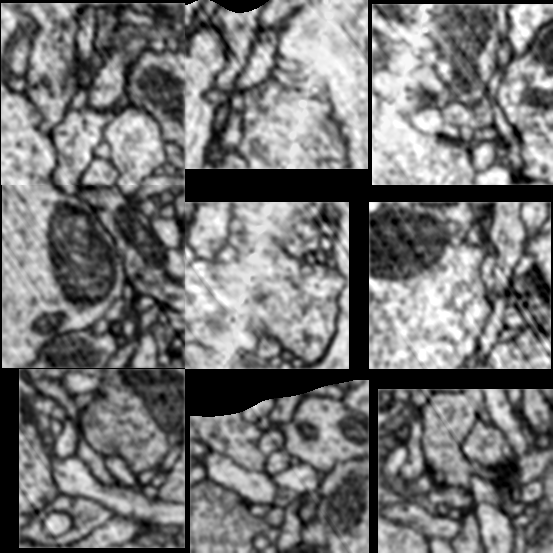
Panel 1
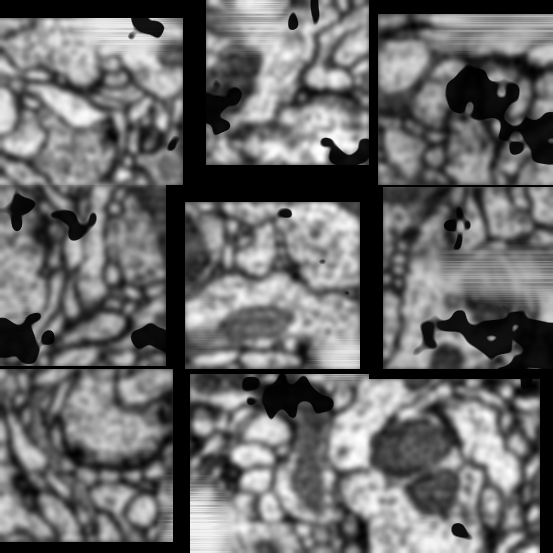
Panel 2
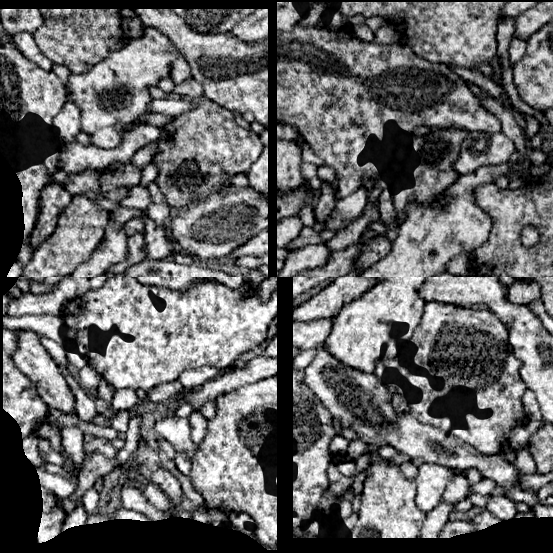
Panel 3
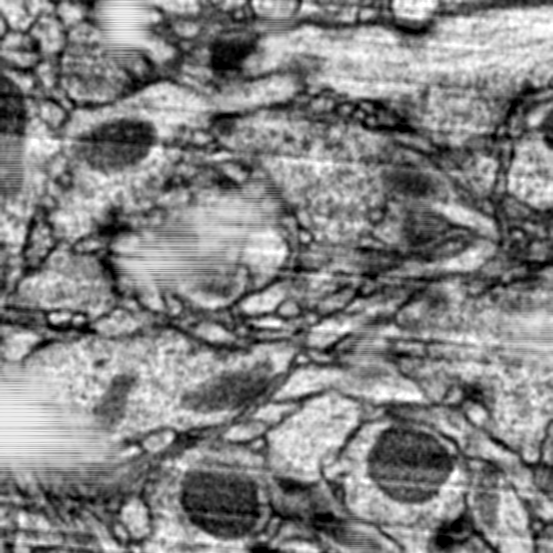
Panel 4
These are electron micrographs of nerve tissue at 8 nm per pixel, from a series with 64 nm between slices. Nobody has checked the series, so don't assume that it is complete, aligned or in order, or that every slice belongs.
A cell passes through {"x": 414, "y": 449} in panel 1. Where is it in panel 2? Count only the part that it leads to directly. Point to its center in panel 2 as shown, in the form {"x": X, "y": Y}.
{"x": 57, "y": 436}

